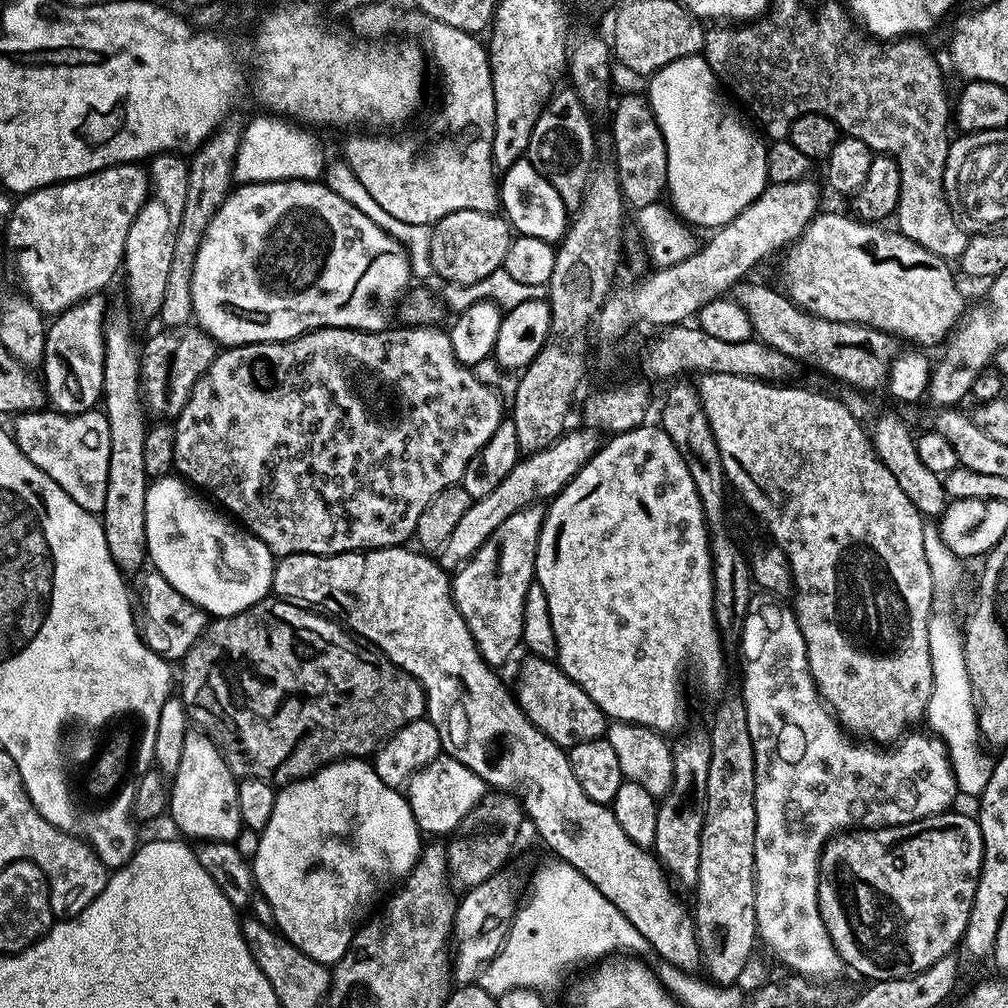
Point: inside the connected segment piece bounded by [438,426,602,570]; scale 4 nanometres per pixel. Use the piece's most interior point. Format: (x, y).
(537, 477)

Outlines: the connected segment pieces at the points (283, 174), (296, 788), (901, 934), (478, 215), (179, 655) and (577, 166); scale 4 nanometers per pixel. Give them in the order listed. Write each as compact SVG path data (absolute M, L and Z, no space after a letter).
M260 114L241 131L240 144L233 164L232 179L241 184L264 184L266 181L315 180L324 166L324 150L307 129L274 114Z
M345 758L326 764L311 776L306 776L302 780L294 780L291 784L283 785L277 791L274 811L270 814L270 822L266 822L266 826L260 832L258 854L251 857L250 863L252 872L256 875L259 895L261 897L264 895L265 902L272 907L272 916L276 919L274 924L280 935L285 936L293 946L320 964L334 966L351 948L352 939L356 937L360 925L365 923L373 915L377 905L411 874L412 868L420 859L421 851L422 833L408 805L407 795L403 791L386 786L386 782L382 782L382 778L378 778L375 767L367 759Z
M957 810L940 812L937 816L927 816L909 824L899 824L893 828L866 828L863 830L845 830L832 837L824 845L824 853L820 855L820 873L818 874L818 906L820 917L830 934L830 942L834 942L834 950L838 950L840 959L849 969L852 968L860 976L869 976L869 981L897 980L903 976L913 976L938 962L938 958L949 955L952 947L959 945L964 939L966 922L970 918L970 906L974 902L974 890L978 886L978 878L984 861L984 843L980 821L975 815L963 816Z
M458 210L431 225L430 262L432 271L448 284L476 284L504 267L514 229L503 215L478 210Z
M148 570L140 578L138 608L139 611L141 608L144 613L139 613L138 627L140 635L144 638L144 644L150 646L150 650L154 650L154 654L158 654L163 660L169 662L183 661L184 656L190 650L190 646L194 646L194 642L198 642L198 638L208 627L210 623L209 614L195 605L194 602L183 597L160 572Z
M570 86L557 87L552 97L544 103L542 114L530 130L530 142L526 159L558 190L562 202L570 210L576 210L584 198L584 187L597 159L596 136L592 133L589 111Z

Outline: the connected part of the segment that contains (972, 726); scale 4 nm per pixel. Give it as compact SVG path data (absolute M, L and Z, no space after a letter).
M928 526L924 529L924 545L926 546L926 562L932 575L932 617L928 620L930 634L930 662L932 663L932 693L926 713L926 724L943 742L948 751L948 759L952 761L952 772L956 775L956 787L972 798L978 798L982 790L986 790L986 782L992 773L993 761L984 757L985 749L981 744L980 721L978 719L978 701L972 691L972 683L968 672L964 669L964 646L962 630L958 620L951 616L952 595L960 584L961 557L949 550L940 538L939 527Z

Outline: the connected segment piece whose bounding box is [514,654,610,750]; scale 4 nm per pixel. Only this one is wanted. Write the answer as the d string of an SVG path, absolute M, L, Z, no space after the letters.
M525 655L525 660L520 664L520 673L516 676L514 695L516 703L526 714L526 718L546 738L550 738L562 749L573 748L582 742L599 740L607 733L610 723L604 711L560 669L559 663L544 660L540 656Z

